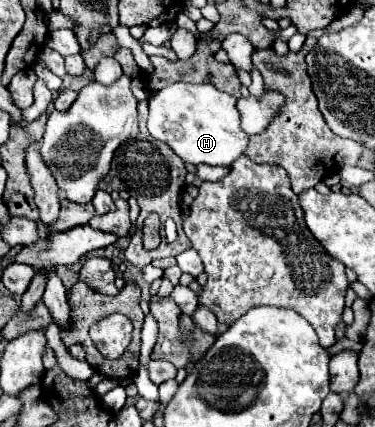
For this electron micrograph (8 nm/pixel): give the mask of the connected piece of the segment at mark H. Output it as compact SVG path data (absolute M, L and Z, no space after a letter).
M173 82L157 94L151 94L147 128L151 136L169 144L181 160L191 164L231 168L239 156L245 156L249 146L249 136L241 128L241 114L235 108L235 98L213 88L213 84Z

